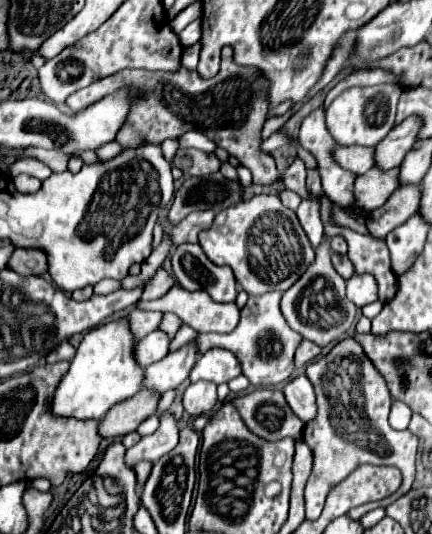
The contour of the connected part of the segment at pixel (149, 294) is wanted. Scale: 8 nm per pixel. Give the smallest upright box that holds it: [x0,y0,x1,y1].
[142,268,174,300]

